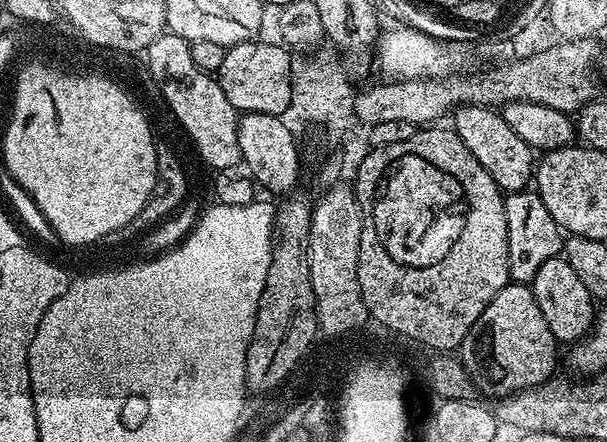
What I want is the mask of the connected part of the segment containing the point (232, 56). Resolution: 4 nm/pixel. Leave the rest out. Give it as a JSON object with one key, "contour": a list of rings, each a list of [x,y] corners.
{"contour":[[[264,39],[247,40],[227,49],[222,58],[218,79],[222,86],[222,94],[226,94],[230,106],[234,106],[237,113],[253,112],[281,117],[290,105],[294,56],[283,43],[271,44]]]}

